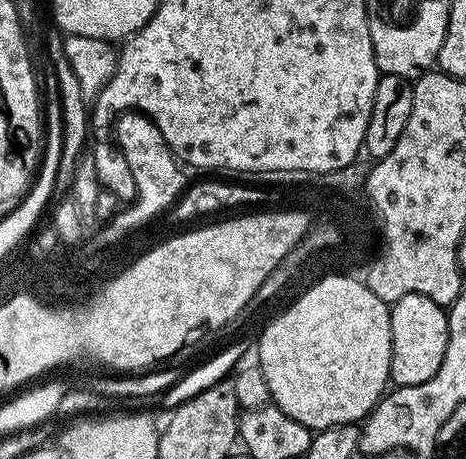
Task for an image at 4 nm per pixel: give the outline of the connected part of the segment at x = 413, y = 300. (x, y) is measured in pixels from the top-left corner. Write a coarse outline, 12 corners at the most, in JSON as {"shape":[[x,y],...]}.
{"shape":[[423,294],[389,307],[395,387],[436,376],[447,311]]}

